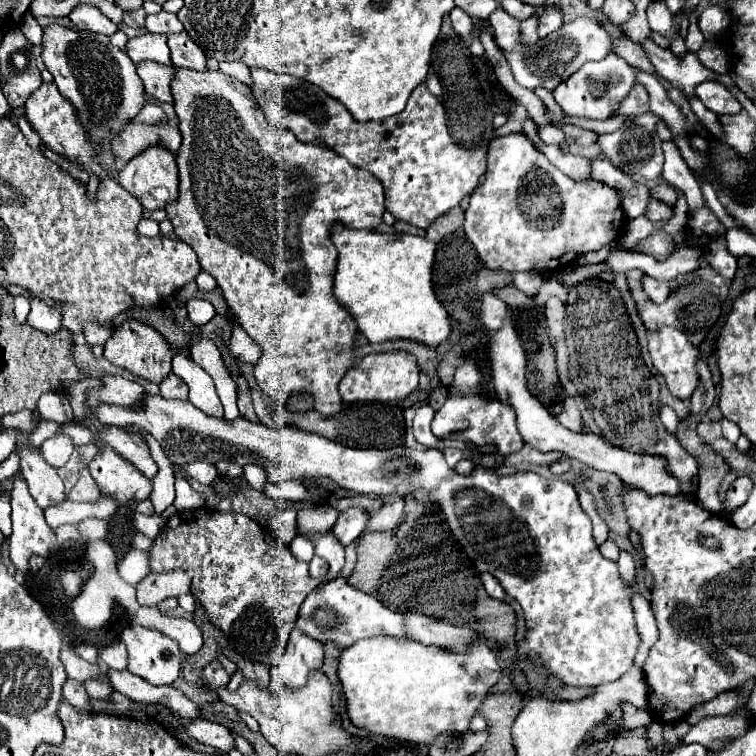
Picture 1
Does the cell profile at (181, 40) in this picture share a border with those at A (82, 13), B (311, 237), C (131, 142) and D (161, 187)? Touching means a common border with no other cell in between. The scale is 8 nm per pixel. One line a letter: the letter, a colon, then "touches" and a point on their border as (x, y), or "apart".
A: apart
B: touches (190, 68)
C: apart
D: apart

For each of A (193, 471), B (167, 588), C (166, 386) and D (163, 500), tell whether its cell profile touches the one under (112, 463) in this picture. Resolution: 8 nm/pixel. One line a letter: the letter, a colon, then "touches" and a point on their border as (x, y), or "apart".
A: apart
B: apart
C: apart
D: touches (152, 488)

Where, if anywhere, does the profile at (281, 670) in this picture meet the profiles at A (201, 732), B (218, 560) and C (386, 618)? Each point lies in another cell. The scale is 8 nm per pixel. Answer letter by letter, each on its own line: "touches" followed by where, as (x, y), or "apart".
A: apart
B: touches (284, 649)
C: touches (312, 637)

